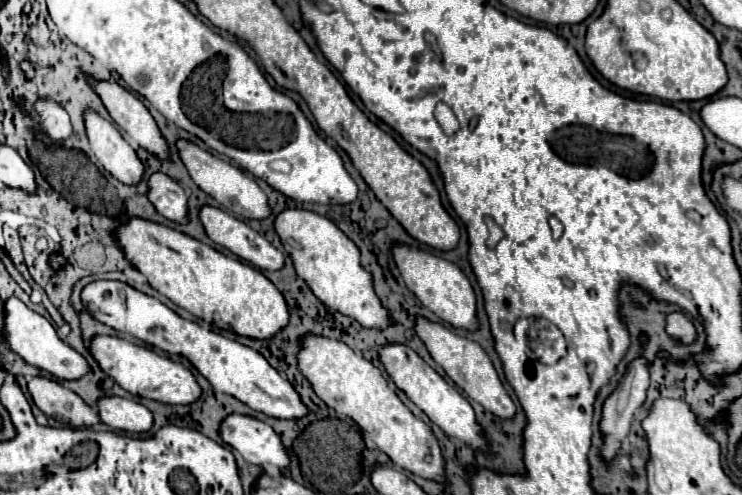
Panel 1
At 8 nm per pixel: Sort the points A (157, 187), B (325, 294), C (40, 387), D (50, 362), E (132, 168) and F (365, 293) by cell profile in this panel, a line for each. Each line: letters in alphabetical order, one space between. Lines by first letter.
A
B F
C
D
E

